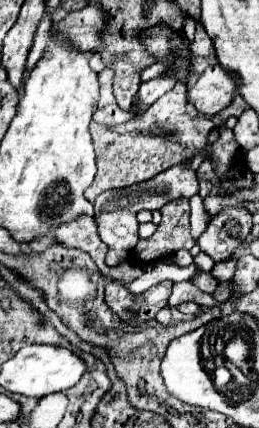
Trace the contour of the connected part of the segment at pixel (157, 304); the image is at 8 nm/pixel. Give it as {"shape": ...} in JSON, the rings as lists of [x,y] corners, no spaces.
{"shape":[[[107,280],[105,302],[121,322],[139,326],[147,320],[153,320],[155,314],[168,305],[169,287],[168,282],[163,282],[152,286],[141,296],[133,296],[125,290],[123,282]]]}

